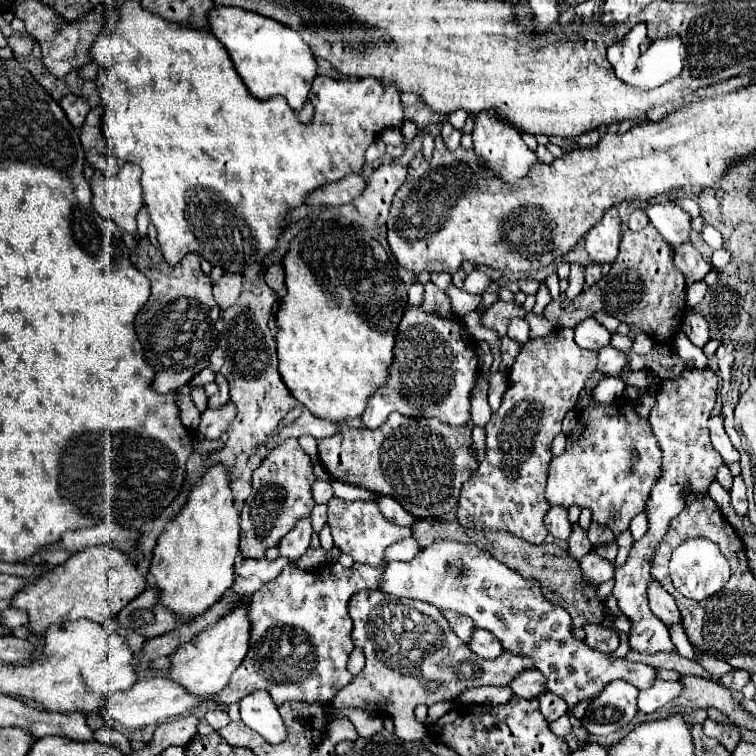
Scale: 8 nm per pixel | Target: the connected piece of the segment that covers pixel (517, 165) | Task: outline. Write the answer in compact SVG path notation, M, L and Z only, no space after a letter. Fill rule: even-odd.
M488 112L478 114L474 118L472 140L474 140L474 152L476 152L476 156L480 156L484 160L484 166L488 166L494 176L508 180L508 182L516 182L516 180L524 178L528 174L530 166L536 164L536 160L538 160L536 154L532 150L528 150L528 146L524 144L522 136L516 128L508 126L506 122L502 122L494 114L488 116Z

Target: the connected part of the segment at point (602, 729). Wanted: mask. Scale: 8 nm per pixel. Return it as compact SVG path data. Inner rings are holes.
M624 680L608 684L608 688L604 688L604 692L600 692L600 696L596 696L586 710L586 716L582 718L584 728L588 730L588 734L608 736L628 726L636 714L636 698L636 686Z

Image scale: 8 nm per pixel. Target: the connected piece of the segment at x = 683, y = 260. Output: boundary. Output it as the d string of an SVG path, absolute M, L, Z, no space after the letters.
M684 242L676 248L676 256L674 256L674 264L676 268L684 274L686 278L686 284L692 284L696 280L702 280L710 270L710 262L706 262L702 258L702 254L690 244L690 242Z

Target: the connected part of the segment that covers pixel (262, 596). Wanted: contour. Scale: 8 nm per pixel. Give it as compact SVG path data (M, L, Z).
M332 564L324 566L322 572L306 572L286 566L252 596L248 614L252 622L248 656L242 660L240 668L236 668L224 692L210 700L232 704L240 702L246 694L266 690L276 704L286 700L332 702L338 688L352 680L352 674L346 670L346 660L354 650L350 640L352 620L348 616L348 600L360 590L376 588L382 568L382 564L380 568L368 564L344 568Z

